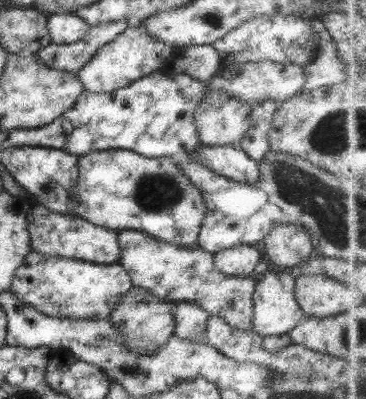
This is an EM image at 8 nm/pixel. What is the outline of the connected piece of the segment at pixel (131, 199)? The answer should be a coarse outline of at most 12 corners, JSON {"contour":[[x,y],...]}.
{"contour":[[79,156],[75,215],[195,247],[208,212],[171,158]]}

